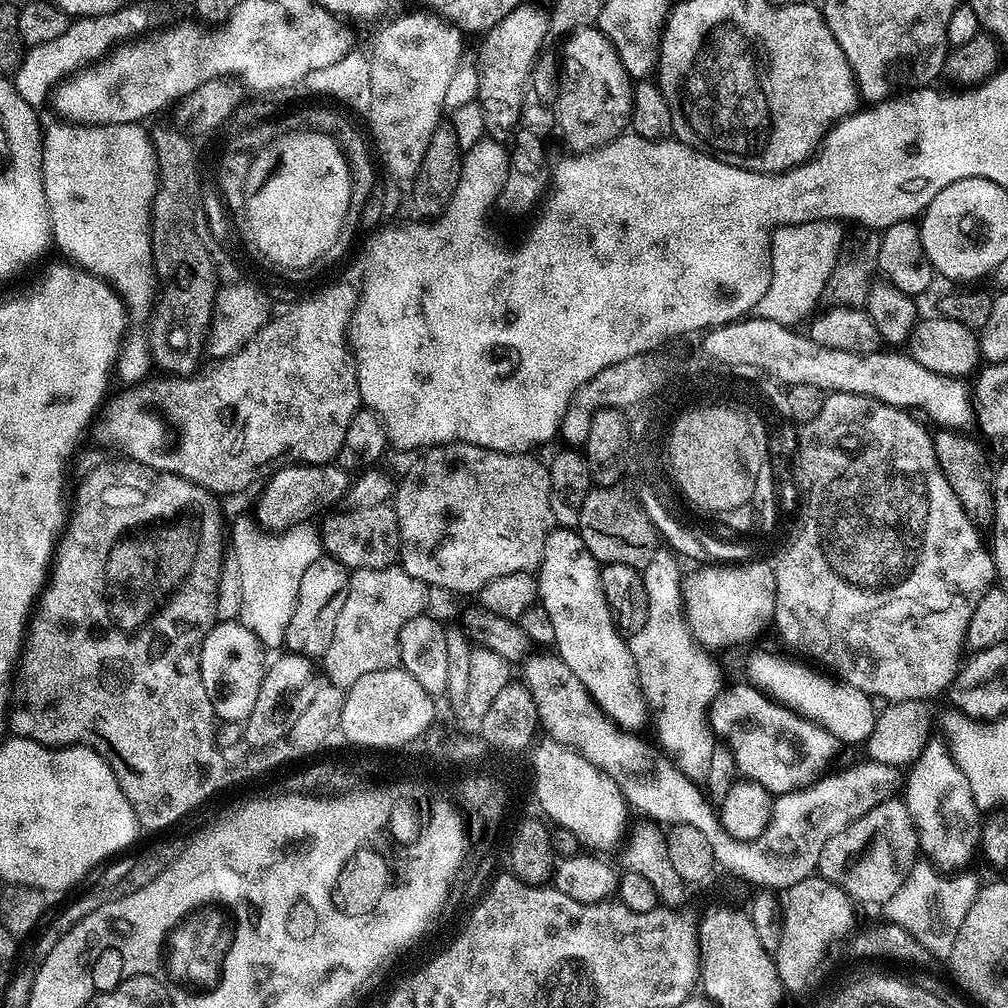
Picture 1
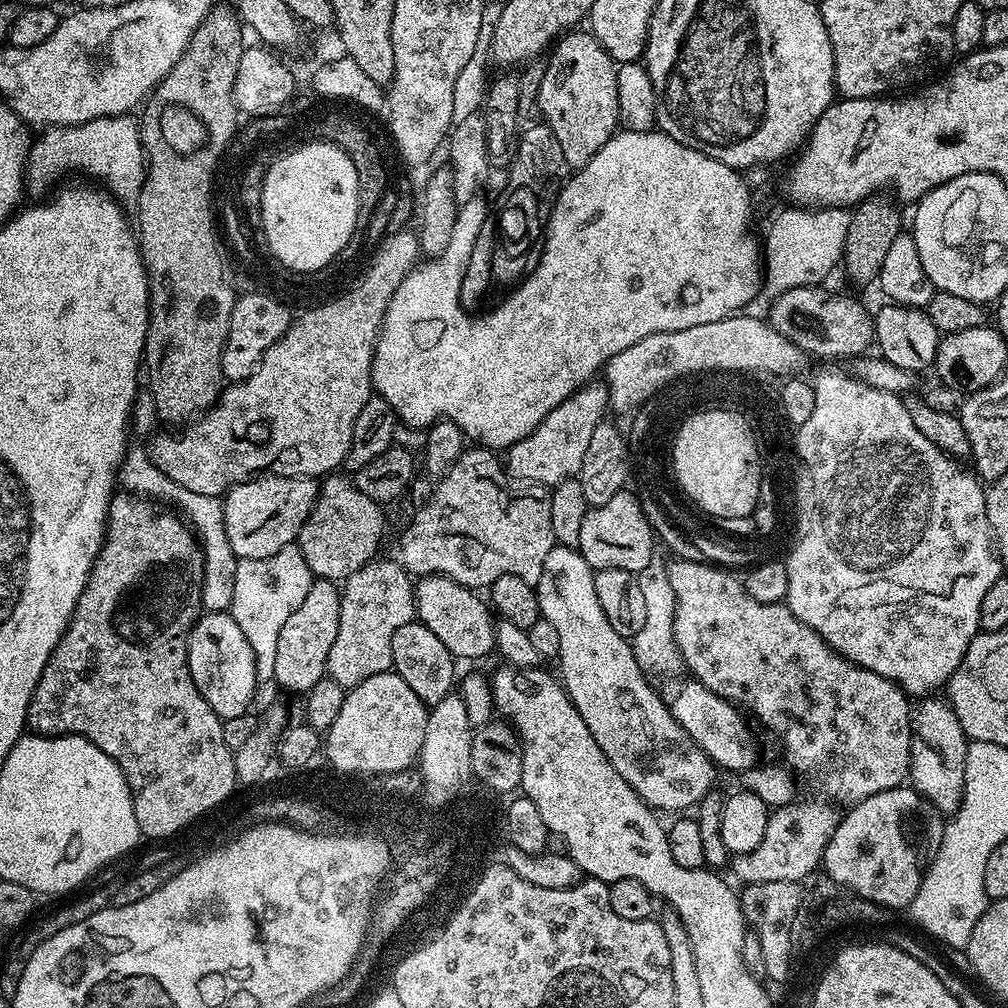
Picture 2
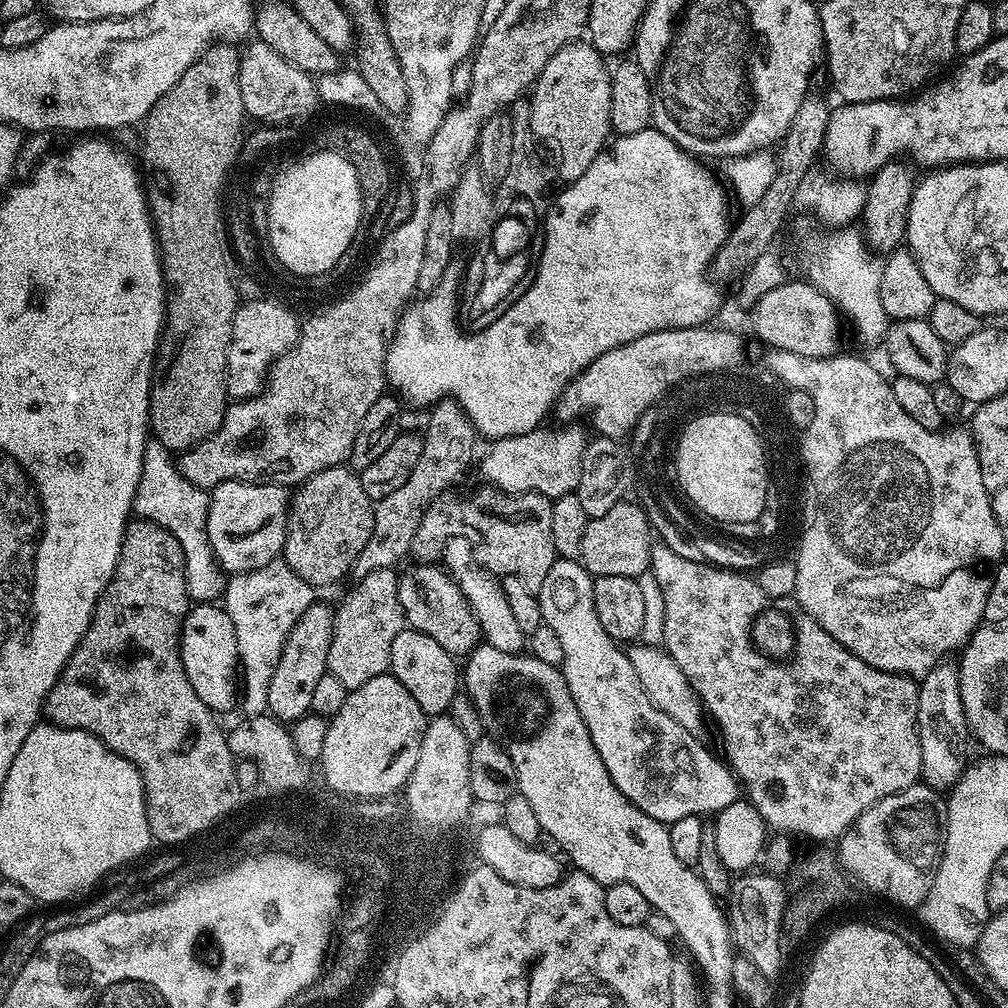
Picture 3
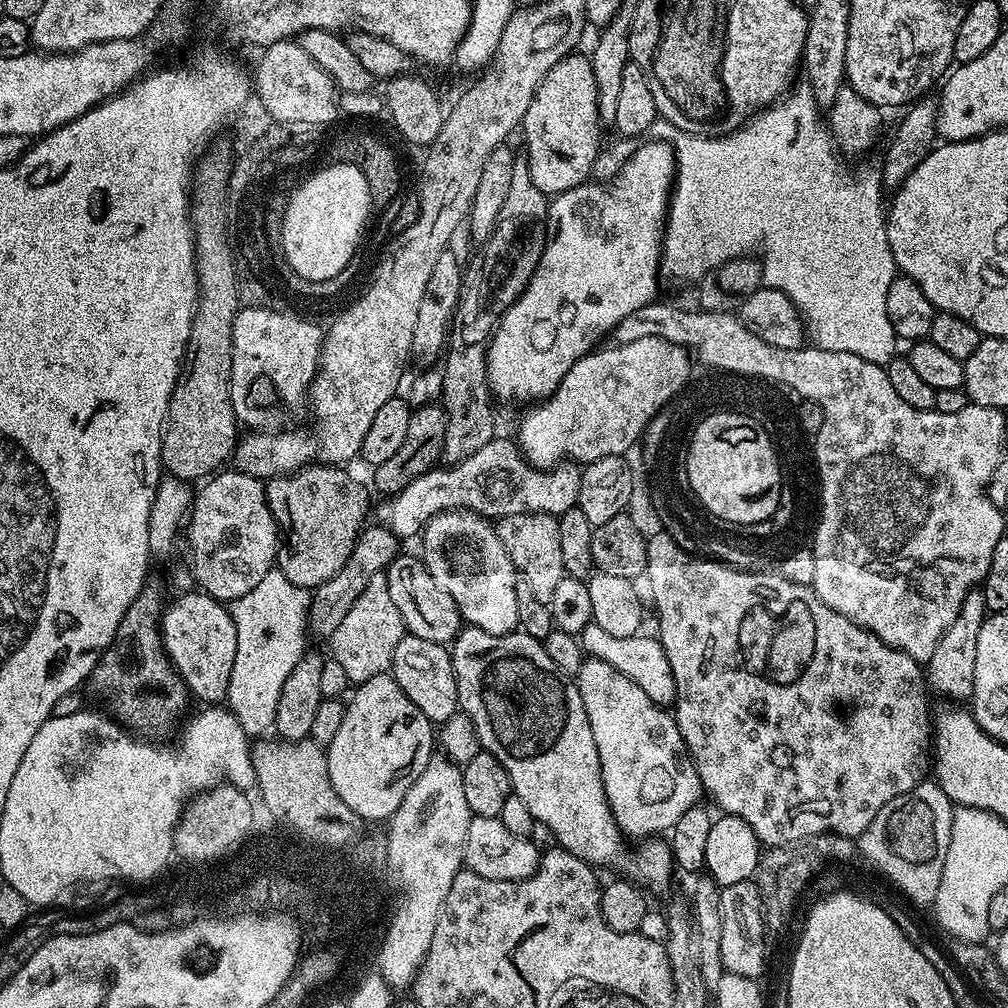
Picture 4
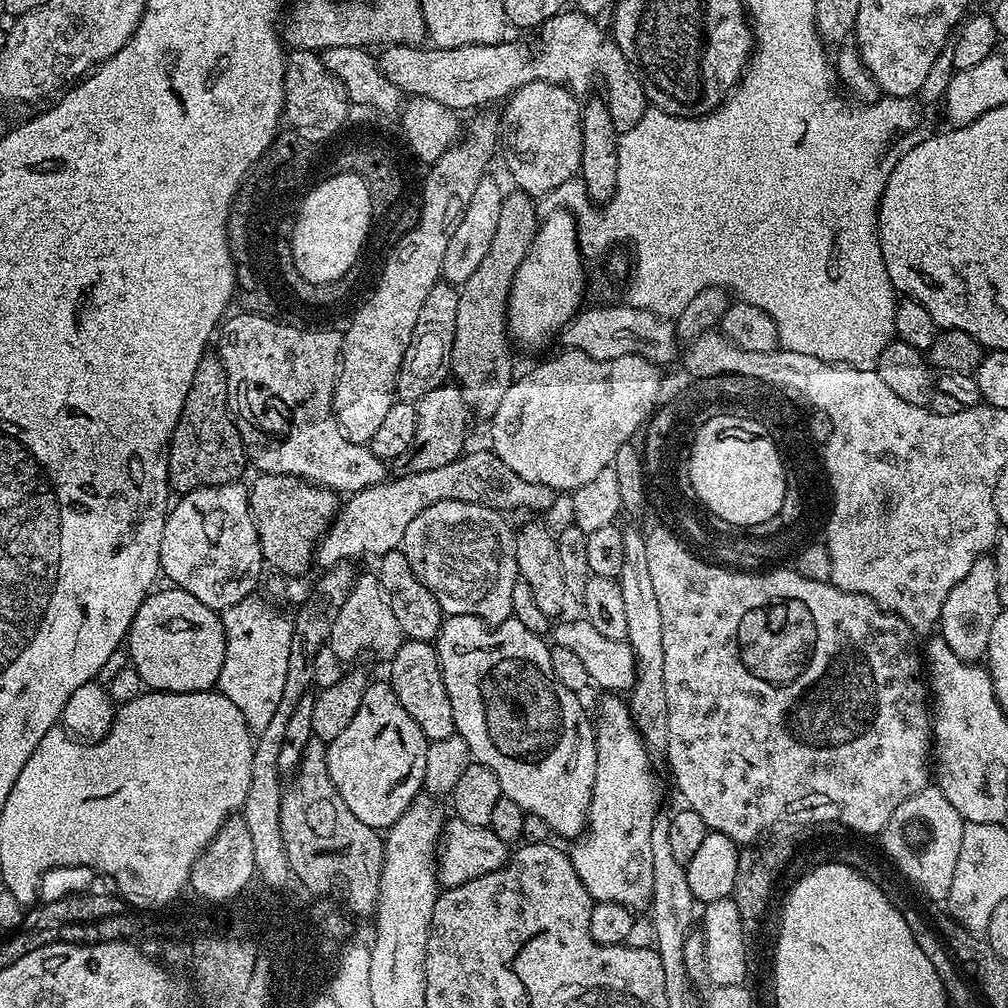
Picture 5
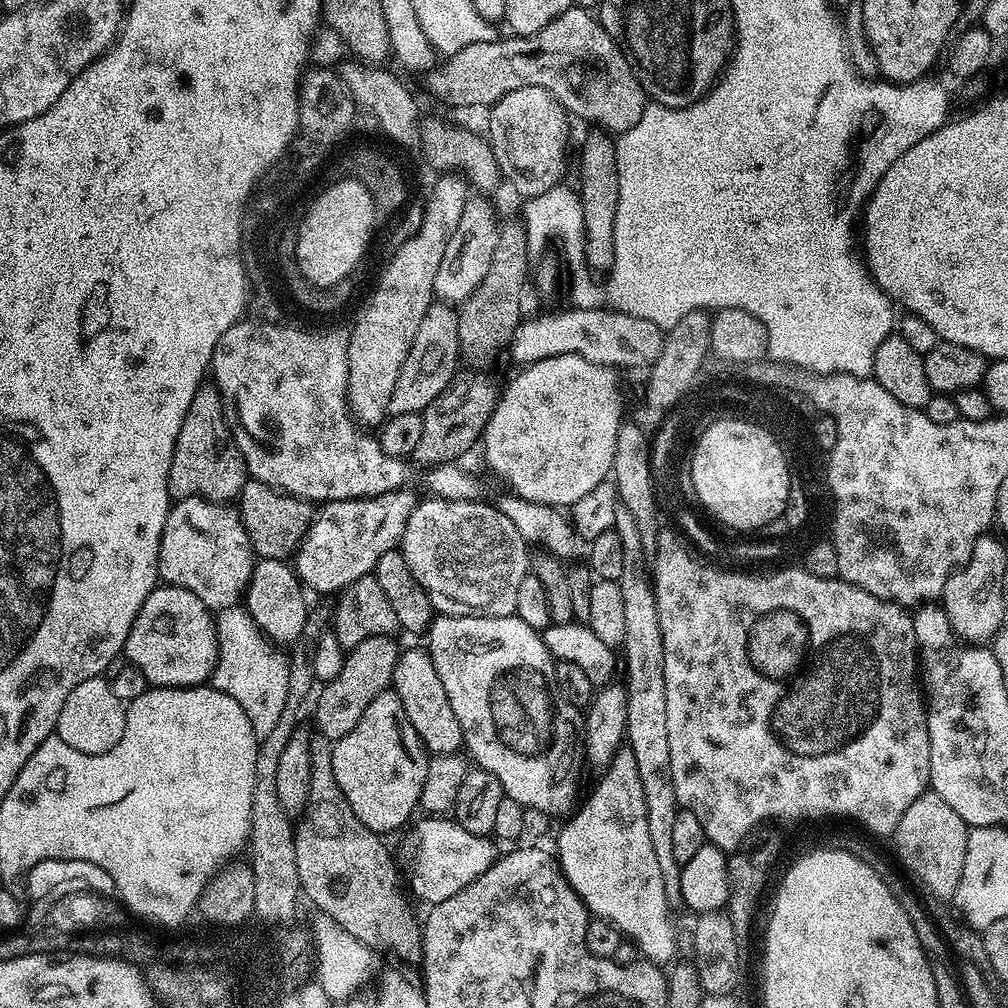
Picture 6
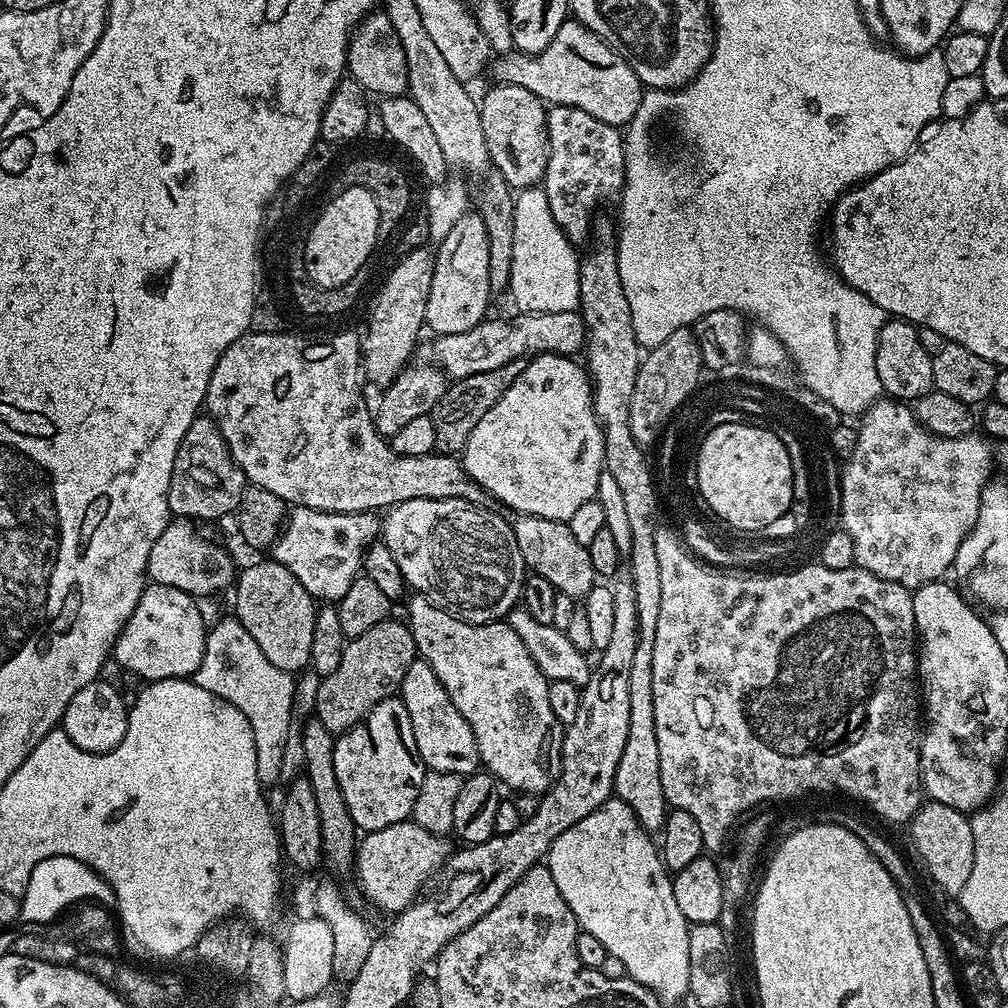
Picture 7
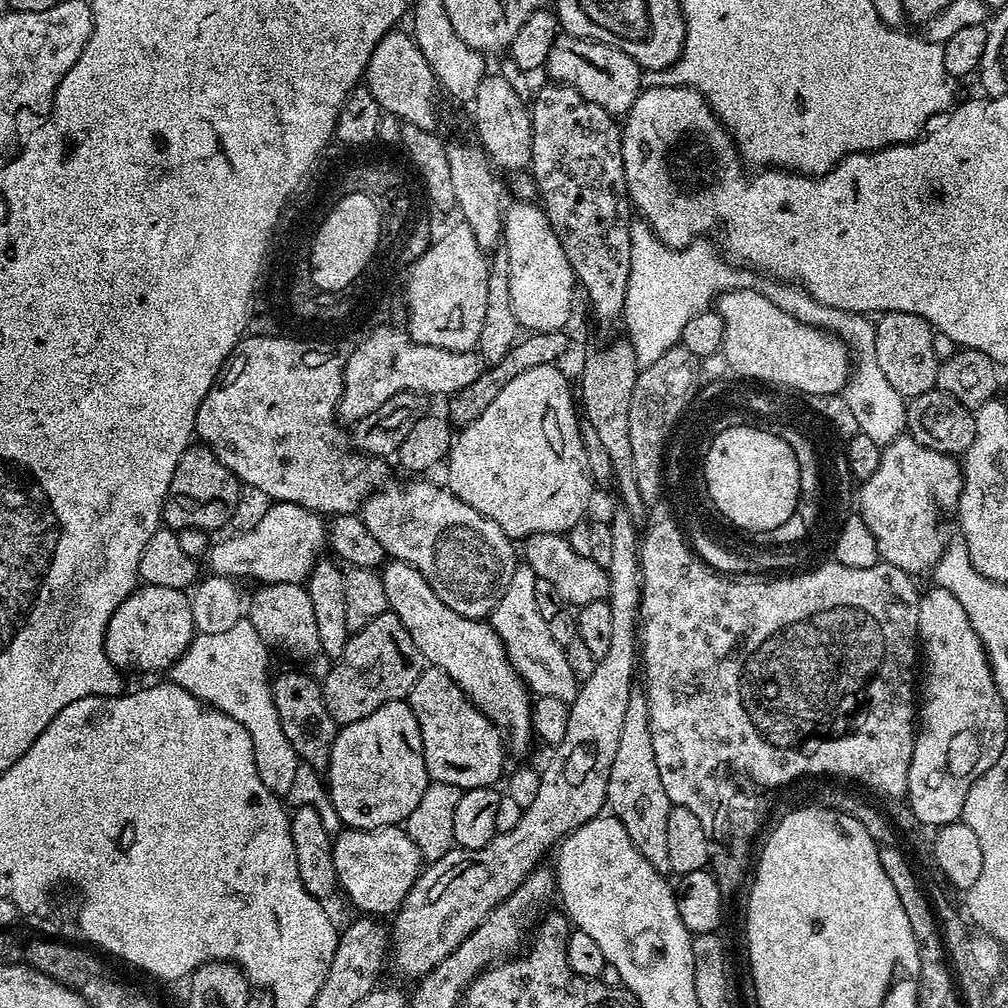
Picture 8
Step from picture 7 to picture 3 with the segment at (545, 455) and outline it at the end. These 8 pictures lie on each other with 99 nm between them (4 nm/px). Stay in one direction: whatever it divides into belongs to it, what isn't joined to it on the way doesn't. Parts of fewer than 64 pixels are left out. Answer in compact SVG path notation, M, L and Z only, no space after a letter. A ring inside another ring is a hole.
M712 327L663 328L661 332L647 332L642 338L634 338L634 342L606 350L606 354L594 358L590 366L569 382L555 405L555 415L560 415L564 422L588 416L599 435L609 440L627 437L631 428L640 424L643 412L668 394L668 385L682 383L680 376L687 381L688 372L704 372L704 368L720 366L727 360L732 347L720 337L719 329Z

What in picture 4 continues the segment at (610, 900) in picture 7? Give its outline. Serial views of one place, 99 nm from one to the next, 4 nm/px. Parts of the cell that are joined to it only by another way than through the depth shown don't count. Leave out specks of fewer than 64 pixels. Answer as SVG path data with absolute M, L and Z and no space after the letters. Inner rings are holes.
M585 659L576 672L574 683L582 698L582 706L586 706L586 718L590 722L590 731L594 733L594 746L598 746L602 786L616 825L625 837L652 838L667 833L674 822L678 822L686 810L697 807L705 795L673 713L655 704L646 690L601 660Z

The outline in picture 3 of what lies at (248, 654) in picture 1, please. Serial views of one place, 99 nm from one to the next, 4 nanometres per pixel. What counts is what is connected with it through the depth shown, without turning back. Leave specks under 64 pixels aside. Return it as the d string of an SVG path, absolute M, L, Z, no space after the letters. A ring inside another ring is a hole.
M197 603L189 607L180 628L180 657L186 678L190 678L190 686L194 686L194 694L217 714L230 711L232 703L238 700L240 655L234 622L230 622L230 614L219 603Z

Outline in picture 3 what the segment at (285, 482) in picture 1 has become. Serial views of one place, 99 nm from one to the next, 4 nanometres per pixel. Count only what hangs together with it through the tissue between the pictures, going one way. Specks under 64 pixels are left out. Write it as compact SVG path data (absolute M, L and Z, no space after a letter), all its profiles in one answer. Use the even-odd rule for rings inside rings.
M227 480L211 489L208 538L216 563L228 574L258 570L283 553L290 492L283 484Z

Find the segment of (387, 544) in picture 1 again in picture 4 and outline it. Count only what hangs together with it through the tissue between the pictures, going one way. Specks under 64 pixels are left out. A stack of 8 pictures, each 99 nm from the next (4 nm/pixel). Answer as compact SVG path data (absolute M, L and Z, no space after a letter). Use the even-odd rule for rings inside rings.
M316 462L300 469L299 472L274 476L267 481L268 505L276 520L279 536L275 567L282 574L286 574L286 578L290 578L294 586L311 590L326 582L326 578L334 578L334 574L338 574L338 570L346 566L346 558L350 558L350 550L354 550L354 542L366 527L364 518L370 514L367 512L369 489L367 487L364 489L350 473L344 471L348 470L340 466Z

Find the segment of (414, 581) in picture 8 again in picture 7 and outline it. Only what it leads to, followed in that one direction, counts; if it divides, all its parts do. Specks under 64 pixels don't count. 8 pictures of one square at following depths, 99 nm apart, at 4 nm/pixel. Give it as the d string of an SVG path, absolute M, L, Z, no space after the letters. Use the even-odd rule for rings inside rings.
M416 594L411 598L406 623L416 643L419 659L427 662L434 674L438 674L438 682L442 682L454 706L458 706L458 714L470 722L470 730L474 730L478 742L481 765L503 787L505 784L516 792L547 792L560 776L560 748L564 744L565 729L550 706L550 681L542 674L534 658L530 658L530 650L526 650L522 638L518 638L507 622L468 624L434 606L425 596Z

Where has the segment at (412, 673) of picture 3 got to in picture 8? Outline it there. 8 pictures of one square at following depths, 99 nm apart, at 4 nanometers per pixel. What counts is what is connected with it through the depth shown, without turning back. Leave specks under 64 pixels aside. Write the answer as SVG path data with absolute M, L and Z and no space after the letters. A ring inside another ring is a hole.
M425 666L406 699L414 710L414 718L418 718L429 781L450 782L450 786L467 790L495 785L495 780L505 775L505 737L470 703L450 674L440 668Z

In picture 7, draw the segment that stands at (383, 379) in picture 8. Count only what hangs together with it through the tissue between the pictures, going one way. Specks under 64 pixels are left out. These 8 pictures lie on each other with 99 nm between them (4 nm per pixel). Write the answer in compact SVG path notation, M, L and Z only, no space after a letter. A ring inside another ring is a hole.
M579 311L562 314L538 314L537 312L520 312L513 320L491 320L485 318L470 330L462 334L446 334L433 339L432 356L441 372L449 381L470 378L470 374L482 374L486 370L498 370L506 362L524 360L553 352L555 356L575 357L576 351L586 344L584 319Z

